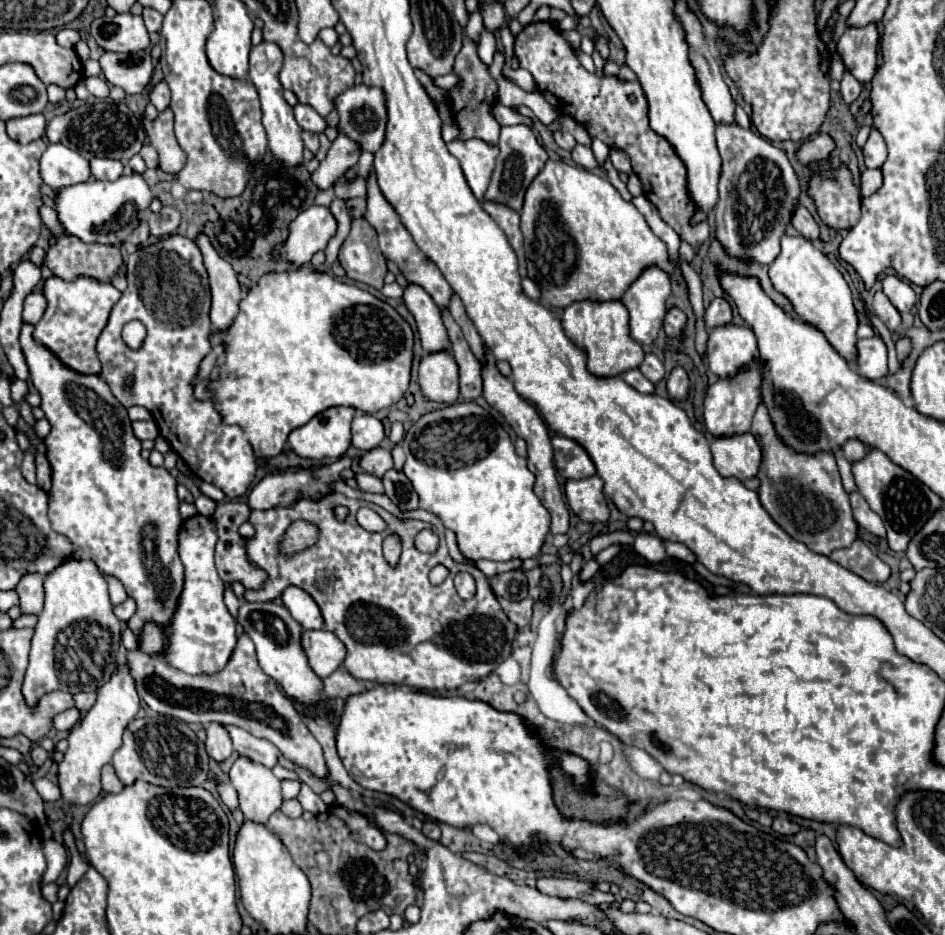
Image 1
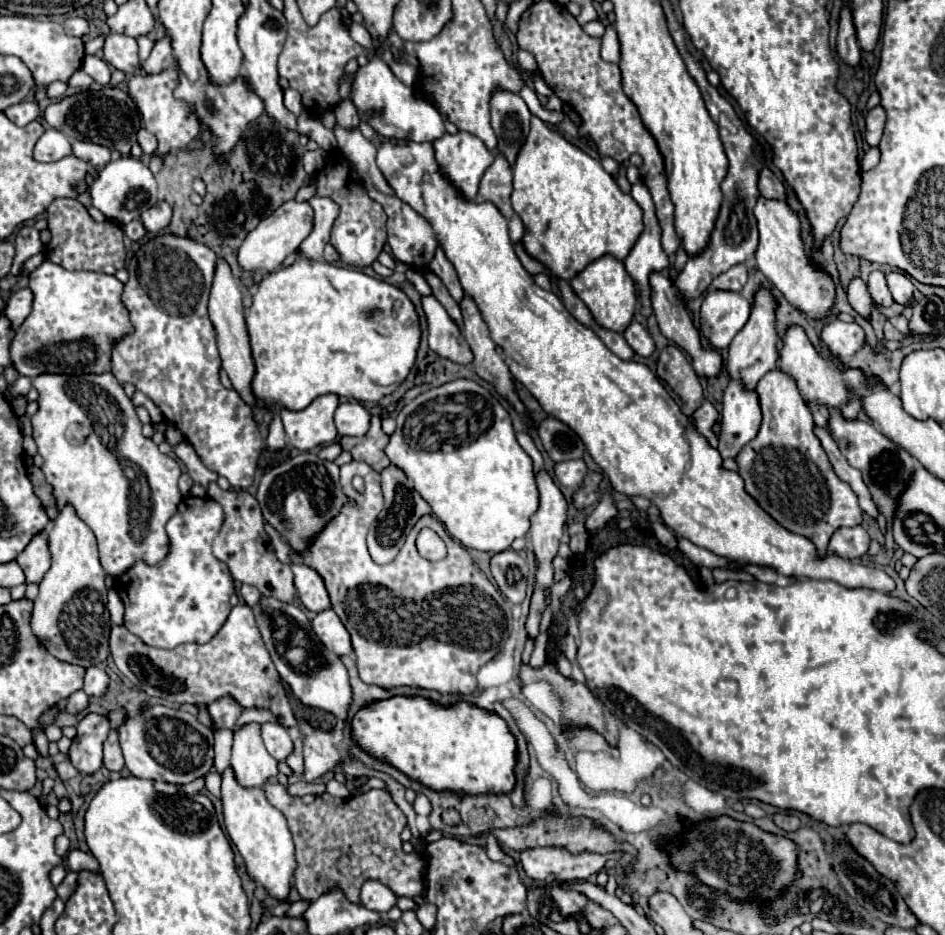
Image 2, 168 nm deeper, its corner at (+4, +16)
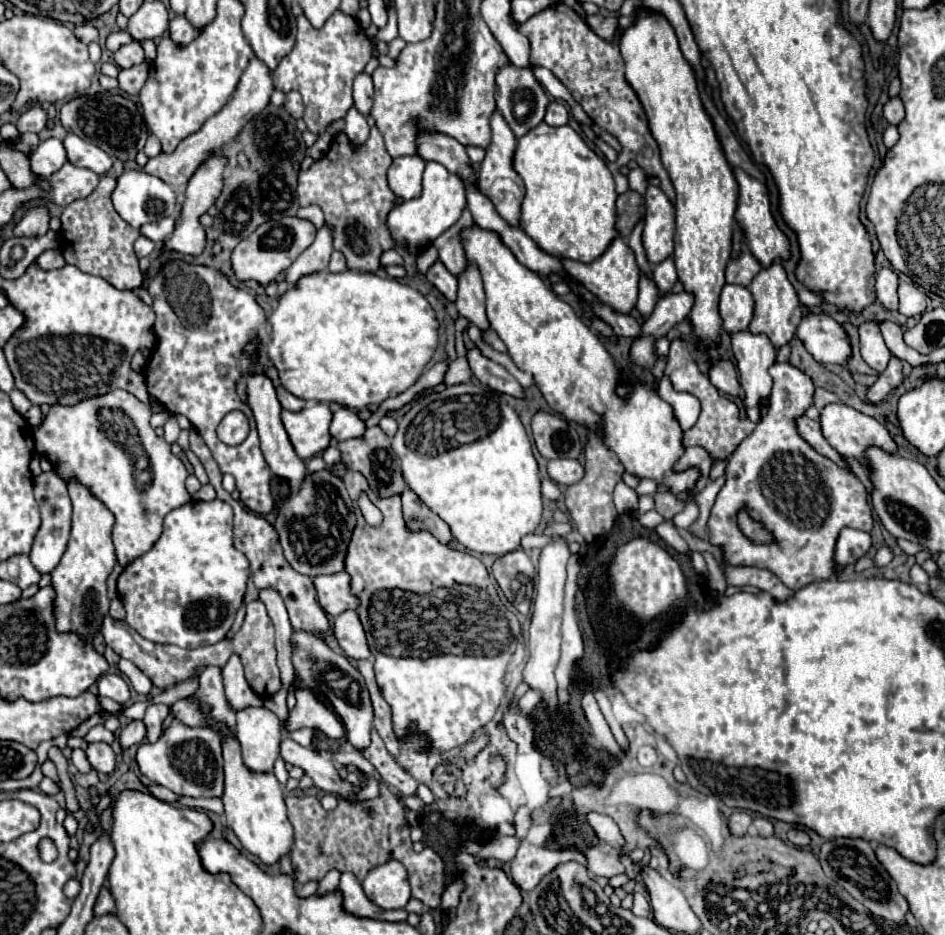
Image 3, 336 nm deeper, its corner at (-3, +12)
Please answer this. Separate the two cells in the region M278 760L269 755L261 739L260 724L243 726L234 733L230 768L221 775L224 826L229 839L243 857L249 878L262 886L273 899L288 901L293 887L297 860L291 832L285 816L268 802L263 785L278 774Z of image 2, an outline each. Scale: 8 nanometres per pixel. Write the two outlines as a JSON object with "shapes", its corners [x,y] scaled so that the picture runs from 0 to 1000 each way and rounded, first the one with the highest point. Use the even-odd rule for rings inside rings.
{"shapes":[[[[274,773],[261,774],[248,784],[243,820],[256,843],[277,843],[296,826],[294,813],[285,807],[276,790]]],[[[247,822],[234,829],[234,851],[237,883],[242,897],[257,917],[258,929],[263,939],[277,948],[289,961],[305,964],[310,949],[314,920],[308,890],[302,873],[284,858],[277,843],[256,843],[249,833]]]]}

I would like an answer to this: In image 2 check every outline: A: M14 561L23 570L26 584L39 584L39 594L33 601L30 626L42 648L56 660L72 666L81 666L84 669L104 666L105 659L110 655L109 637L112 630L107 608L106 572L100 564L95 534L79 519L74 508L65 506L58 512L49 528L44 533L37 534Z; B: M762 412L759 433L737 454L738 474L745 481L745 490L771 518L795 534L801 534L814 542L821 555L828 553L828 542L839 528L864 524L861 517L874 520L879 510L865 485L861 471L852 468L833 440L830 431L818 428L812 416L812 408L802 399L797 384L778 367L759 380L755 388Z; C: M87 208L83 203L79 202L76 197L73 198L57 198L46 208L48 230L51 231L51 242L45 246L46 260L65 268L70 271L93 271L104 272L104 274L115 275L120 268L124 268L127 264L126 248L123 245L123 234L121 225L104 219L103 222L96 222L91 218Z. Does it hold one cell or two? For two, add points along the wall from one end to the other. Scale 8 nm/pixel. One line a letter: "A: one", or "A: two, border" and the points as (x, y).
A: two, border (45, 532), (49, 566), (39, 583)
B: two, border (815, 426), (815, 434), (834, 473), (852, 490), (856, 496), (858, 506), (865, 515)
C: one

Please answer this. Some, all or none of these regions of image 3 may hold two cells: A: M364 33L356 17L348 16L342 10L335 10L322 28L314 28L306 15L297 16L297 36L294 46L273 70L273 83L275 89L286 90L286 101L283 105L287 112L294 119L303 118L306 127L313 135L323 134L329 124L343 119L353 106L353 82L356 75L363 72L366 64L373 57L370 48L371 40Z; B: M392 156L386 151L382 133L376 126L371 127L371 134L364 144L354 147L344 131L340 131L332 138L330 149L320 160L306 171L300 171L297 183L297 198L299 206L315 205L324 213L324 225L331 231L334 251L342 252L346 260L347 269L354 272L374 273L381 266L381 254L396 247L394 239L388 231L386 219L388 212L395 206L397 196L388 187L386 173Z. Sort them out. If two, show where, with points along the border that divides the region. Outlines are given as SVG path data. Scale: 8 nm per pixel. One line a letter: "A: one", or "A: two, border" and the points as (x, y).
A: two, border (286, 90), (294, 88), (301, 96), (304, 104), (303, 117)
B: one

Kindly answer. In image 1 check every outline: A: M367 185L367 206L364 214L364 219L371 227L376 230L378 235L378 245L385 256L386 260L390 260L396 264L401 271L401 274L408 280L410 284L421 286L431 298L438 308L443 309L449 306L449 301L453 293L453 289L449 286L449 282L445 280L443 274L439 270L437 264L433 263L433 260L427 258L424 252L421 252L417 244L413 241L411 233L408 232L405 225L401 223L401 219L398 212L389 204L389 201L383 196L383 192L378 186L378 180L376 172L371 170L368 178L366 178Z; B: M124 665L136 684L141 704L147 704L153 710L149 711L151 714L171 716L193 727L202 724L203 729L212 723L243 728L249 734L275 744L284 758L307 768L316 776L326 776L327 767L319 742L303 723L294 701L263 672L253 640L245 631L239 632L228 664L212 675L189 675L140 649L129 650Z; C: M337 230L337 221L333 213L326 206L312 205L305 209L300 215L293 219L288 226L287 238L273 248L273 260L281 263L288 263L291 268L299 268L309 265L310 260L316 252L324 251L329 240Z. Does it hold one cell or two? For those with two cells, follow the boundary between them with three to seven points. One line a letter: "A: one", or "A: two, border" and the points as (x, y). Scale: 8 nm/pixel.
A: one
B: one
C: one

